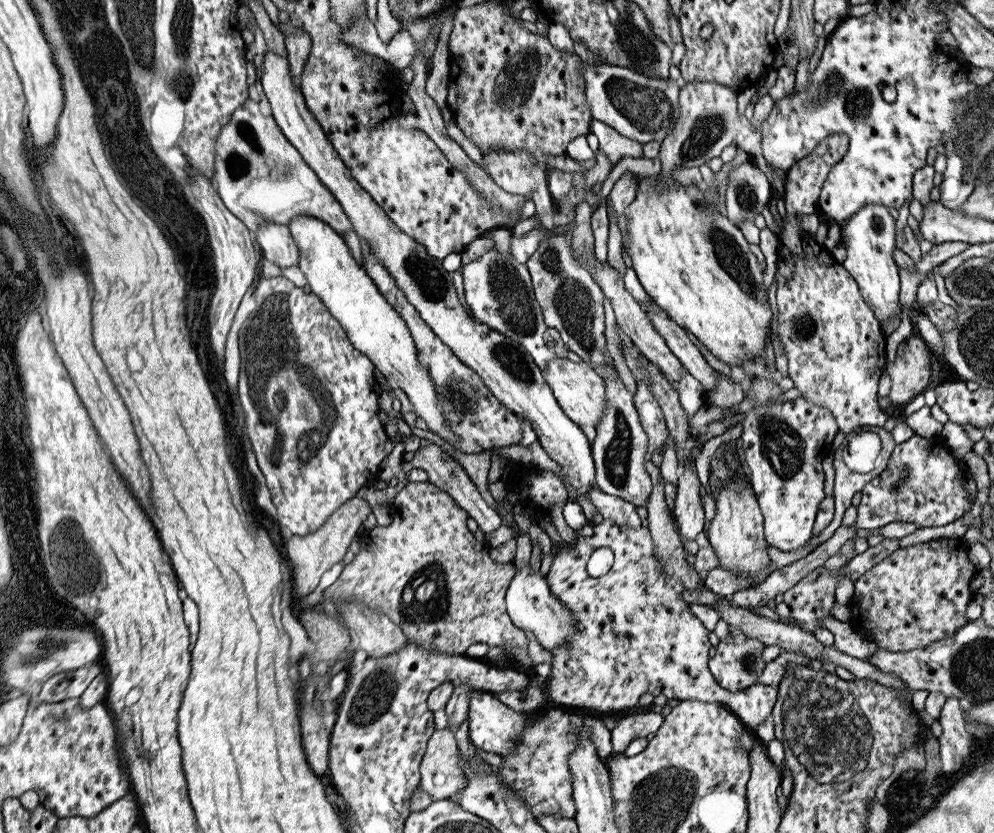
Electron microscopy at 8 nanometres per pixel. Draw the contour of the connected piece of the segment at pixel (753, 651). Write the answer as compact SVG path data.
M731 626L727 636L715 646L715 656L709 660L715 682L731 692L743 692L743 688L757 684L757 678L769 664L763 660L765 648L765 642L749 638L741 628Z

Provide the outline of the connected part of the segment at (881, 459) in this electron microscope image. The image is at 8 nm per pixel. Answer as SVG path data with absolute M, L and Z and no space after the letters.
M857 426L855 430L851 430L851 432L847 434L845 440L841 438L841 440L837 440L837 444L833 446L833 468L835 468L833 500L835 500L835 516L833 516L831 524L829 524L821 534L813 536L813 538L807 542L807 546L811 548L811 552L813 552L817 546L821 546L823 542L827 542L827 540L833 536L833 532L841 526L843 514L845 514L845 510L851 506L853 494L855 494L855 492L861 492L871 480L875 480L881 472L885 472L887 462L889 462L893 450L895 450L895 446L897 446L897 444L893 442L891 432L883 430L883 432L879 434L879 438L881 438L881 452L879 452L879 456L877 456L875 462L873 462L875 468L873 468L871 472L867 472L867 474L855 472L855 470L851 470L851 468L845 464L845 460L843 460L841 454L843 454L843 446L845 446L853 436L857 436L857 434L861 434L861 432L863 432L863 428Z

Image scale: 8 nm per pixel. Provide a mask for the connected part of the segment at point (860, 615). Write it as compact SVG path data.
M937 538L899 548L855 580L849 624L855 632L871 634L879 648L895 654L951 638L967 624L963 614L975 598L969 584L977 572L977 566L967 558L967 544L961 538Z

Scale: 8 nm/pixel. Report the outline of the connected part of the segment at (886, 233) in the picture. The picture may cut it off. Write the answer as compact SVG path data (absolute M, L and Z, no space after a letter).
M869 204L863 206L857 214L853 214L845 226L839 228L845 238L845 252L847 258L843 266L853 274L853 278L859 282L859 288L863 292L863 300L867 306L875 310L875 316L879 318L879 324L887 322L895 314L901 312L899 306L899 264L895 262L893 254L895 250L895 218L889 216L885 204Z

